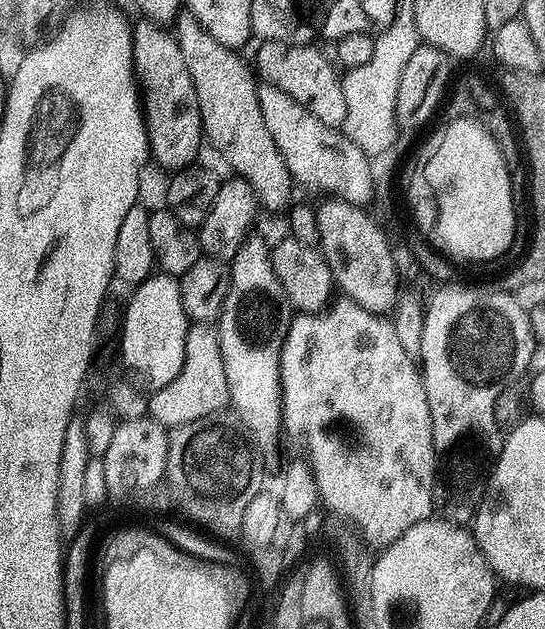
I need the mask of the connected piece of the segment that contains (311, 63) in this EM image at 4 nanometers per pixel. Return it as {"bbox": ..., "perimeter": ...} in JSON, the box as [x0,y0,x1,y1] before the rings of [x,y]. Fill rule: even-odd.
{"bbox":[256,42,346,128],"perimeter":[[[262,42],[259,47],[256,74],[261,81],[280,88],[280,92],[288,92],[288,96],[292,96],[296,104],[304,104],[304,108],[308,108],[316,120],[324,120],[324,124],[341,128],[346,111],[342,80],[335,63],[329,62],[317,45]]]}

